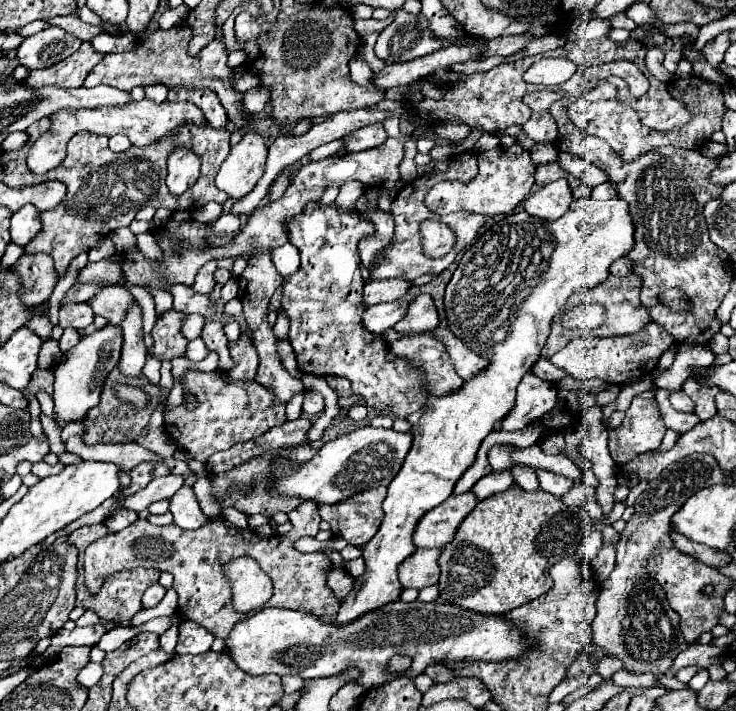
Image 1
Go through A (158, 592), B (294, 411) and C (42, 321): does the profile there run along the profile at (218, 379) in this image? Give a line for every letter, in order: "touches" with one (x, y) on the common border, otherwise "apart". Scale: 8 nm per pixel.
A: apart
B: touches (285, 412)
C: apart

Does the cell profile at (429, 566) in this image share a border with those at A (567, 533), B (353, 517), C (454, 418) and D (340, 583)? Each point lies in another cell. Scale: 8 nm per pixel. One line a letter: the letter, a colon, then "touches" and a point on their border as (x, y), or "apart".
A: touches (439, 567)
B: apart
C: touches (398, 568)
D: apart

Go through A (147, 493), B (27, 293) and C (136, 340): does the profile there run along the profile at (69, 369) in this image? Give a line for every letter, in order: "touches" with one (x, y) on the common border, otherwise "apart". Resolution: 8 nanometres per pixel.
A: apart
B: apart
C: touches (122, 345)

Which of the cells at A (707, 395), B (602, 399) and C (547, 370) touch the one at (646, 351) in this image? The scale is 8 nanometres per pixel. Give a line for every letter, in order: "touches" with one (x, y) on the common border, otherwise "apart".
A: apart
B: touches (614, 385)
C: touches (559, 367)

